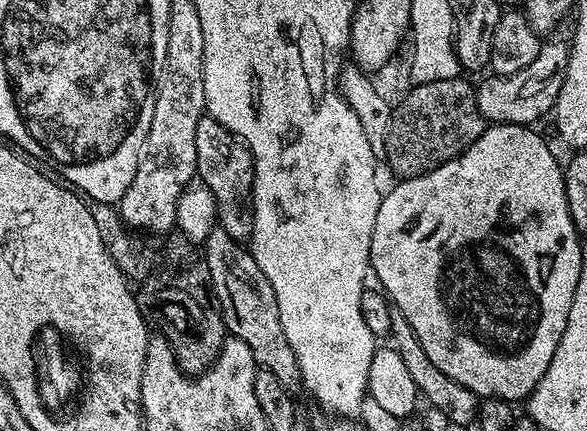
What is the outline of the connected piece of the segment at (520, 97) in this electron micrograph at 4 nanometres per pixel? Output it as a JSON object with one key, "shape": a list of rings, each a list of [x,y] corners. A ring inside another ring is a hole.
{"shape":[[[552,39],[548,45],[548,52],[540,55],[536,63],[532,64],[531,70],[524,71],[523,74],[517,73],[514,79],[510,80],[495,80],[495,82],[487,83],[483,87],[479,95],[474,97],[474,104],[480,115],[489,124],[495,125],[498,123],[519,123],[521,125],[532,125],[534,121],[542,119],[548,113],[544,107],[552,99],[552,90],[555,86],[559,86],[560,72],[566,65],[567,54],[565,52],[558,53],[560,48],[565,48],[565,40]]]}

